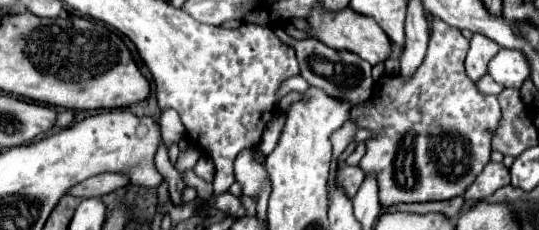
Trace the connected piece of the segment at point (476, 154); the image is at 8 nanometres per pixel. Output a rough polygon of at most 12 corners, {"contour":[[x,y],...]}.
{"contour":[[432,20],[410,80],[386,74],[358,128],[380,204],[464,196],[490,162],[496,96],[470,42]]}

